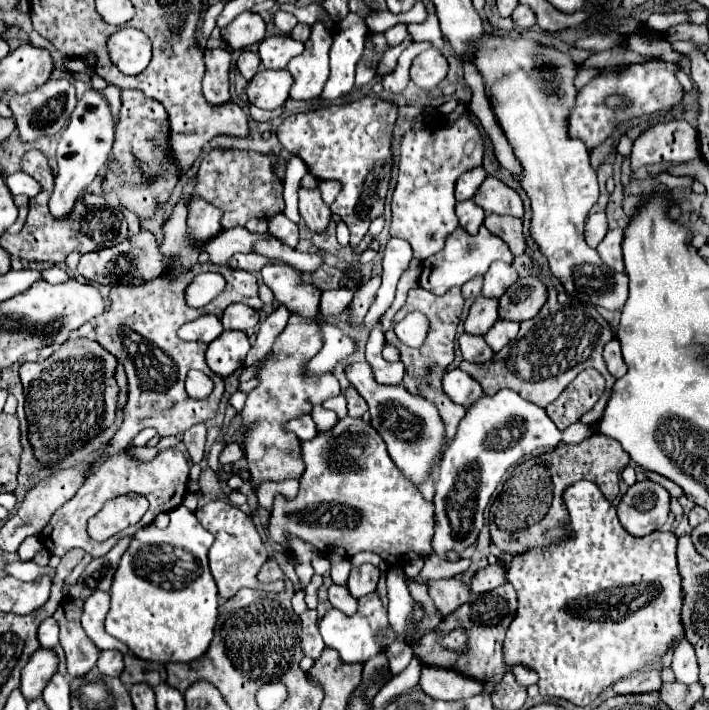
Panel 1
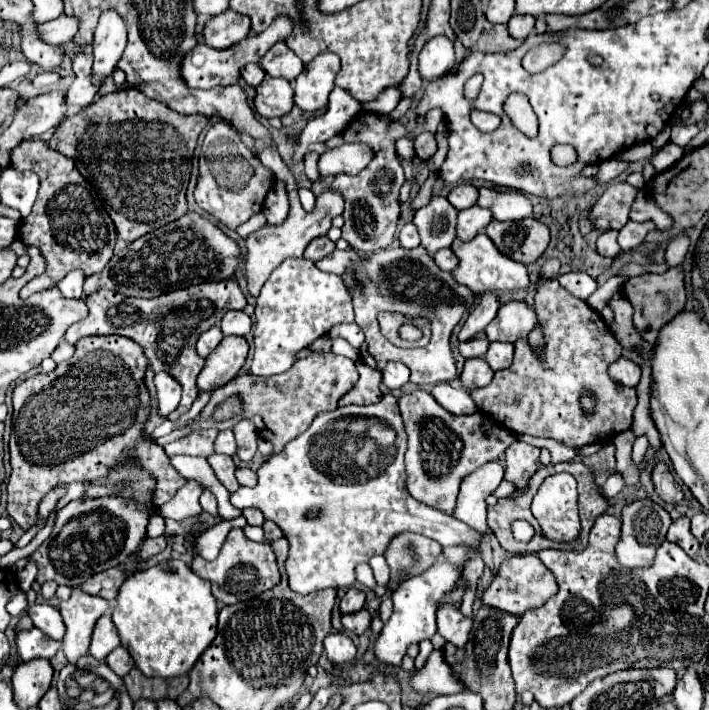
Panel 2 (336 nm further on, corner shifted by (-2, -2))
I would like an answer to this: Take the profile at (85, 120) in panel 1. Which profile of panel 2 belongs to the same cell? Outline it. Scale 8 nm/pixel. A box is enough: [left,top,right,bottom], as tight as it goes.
[94,9,126,79]

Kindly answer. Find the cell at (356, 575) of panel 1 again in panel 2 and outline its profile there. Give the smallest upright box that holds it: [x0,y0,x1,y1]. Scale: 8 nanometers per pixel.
[340,587,364,615]

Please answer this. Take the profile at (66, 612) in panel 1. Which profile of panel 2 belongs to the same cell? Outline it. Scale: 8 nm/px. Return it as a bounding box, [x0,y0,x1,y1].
[60,589,108,661]

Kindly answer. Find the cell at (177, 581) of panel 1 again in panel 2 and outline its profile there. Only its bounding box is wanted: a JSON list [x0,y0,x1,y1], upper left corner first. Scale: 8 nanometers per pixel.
[112,559,218,679]

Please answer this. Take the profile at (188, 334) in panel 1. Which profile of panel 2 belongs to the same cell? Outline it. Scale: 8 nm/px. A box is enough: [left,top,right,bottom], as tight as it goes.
[196,327,224,357]

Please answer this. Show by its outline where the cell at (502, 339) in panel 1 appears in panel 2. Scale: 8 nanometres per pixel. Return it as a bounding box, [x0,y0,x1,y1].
[484,343,514,371]

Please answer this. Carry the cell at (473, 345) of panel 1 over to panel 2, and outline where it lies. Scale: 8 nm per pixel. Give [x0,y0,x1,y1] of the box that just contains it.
[460,357,494,391]

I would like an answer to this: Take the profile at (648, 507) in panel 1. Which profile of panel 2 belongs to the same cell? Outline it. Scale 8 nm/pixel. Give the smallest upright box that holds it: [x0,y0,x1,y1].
[616,499,672,569]

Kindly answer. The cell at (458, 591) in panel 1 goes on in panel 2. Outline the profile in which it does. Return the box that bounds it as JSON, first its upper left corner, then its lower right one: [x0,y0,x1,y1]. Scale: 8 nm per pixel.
[438,605,472,647]

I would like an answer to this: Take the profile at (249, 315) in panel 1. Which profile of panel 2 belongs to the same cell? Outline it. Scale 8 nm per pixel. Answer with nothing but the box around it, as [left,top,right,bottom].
[220,311,252,335]

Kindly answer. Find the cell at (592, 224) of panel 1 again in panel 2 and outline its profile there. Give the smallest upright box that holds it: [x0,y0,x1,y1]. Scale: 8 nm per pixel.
[598,231,620,257]

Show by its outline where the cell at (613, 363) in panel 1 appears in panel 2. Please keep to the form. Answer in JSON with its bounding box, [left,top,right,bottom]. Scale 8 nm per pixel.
[608,357,640,387]

